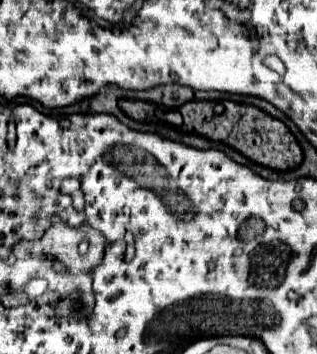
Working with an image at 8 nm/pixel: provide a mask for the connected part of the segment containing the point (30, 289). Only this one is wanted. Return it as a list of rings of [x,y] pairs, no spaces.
[[[37,278],[37,279],[30,279],[30,281],[25,286],[25,293],[30,298],[30,303],[26,304],[34,304],[35,299],[38,296],[44,294],[48,289],[48,282],[46,279]]]

